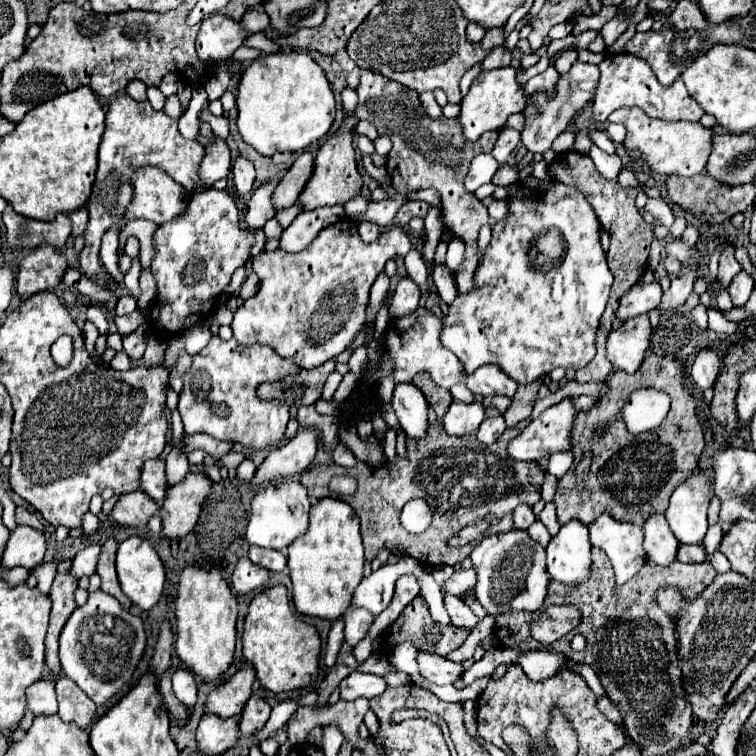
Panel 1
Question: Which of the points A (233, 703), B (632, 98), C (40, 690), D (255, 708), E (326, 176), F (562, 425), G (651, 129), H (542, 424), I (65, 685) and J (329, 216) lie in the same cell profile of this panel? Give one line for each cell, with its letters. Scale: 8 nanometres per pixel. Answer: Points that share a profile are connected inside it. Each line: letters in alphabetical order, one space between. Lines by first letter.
A
B
C
D
E
F H
G
I
J

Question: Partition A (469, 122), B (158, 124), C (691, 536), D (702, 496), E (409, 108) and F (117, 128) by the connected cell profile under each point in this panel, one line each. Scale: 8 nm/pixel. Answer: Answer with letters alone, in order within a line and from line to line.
A
B F
C D
E

